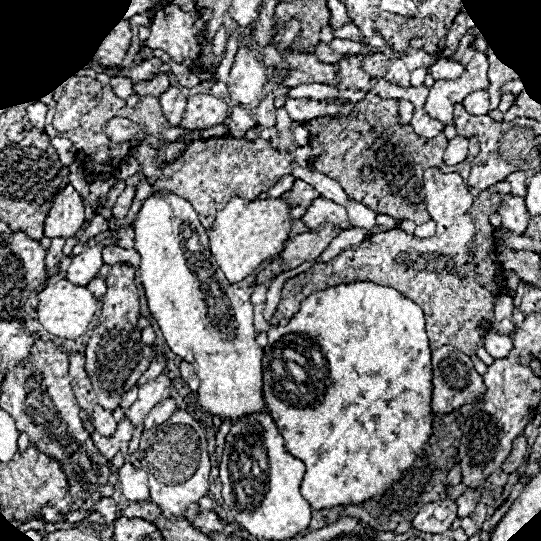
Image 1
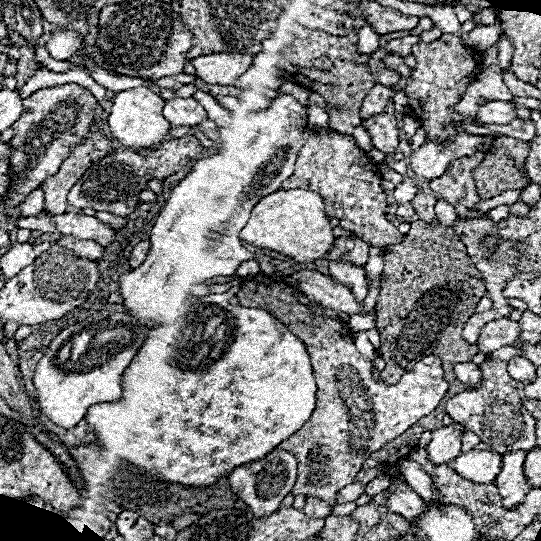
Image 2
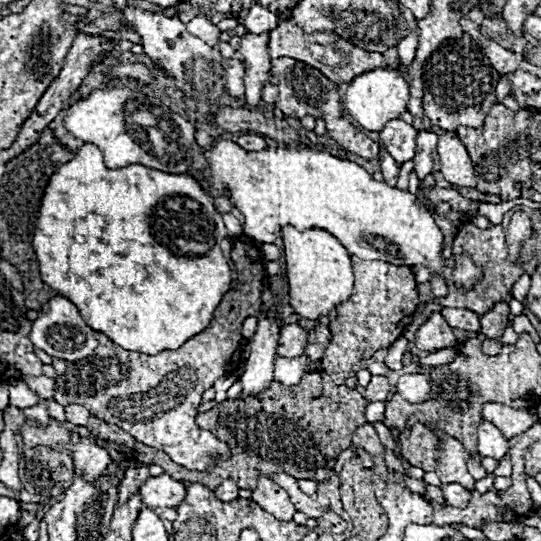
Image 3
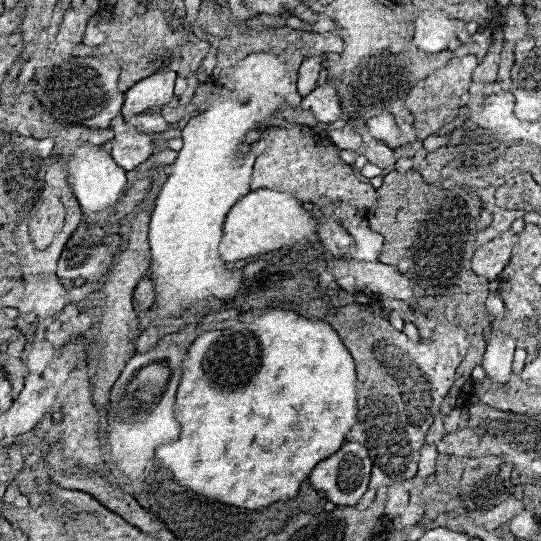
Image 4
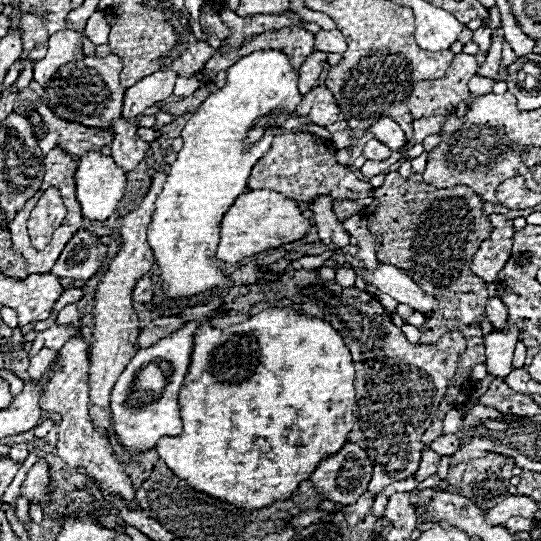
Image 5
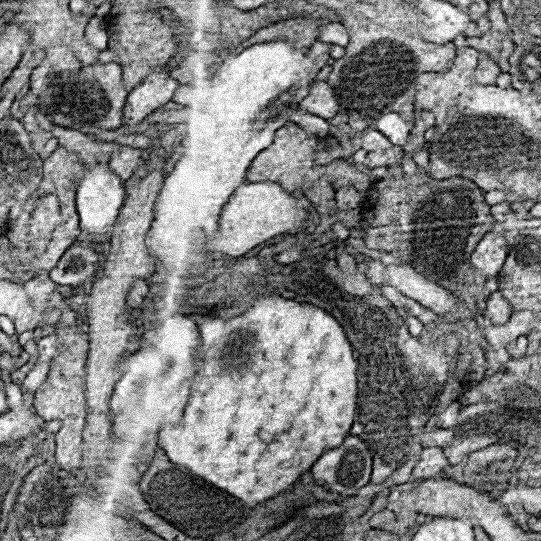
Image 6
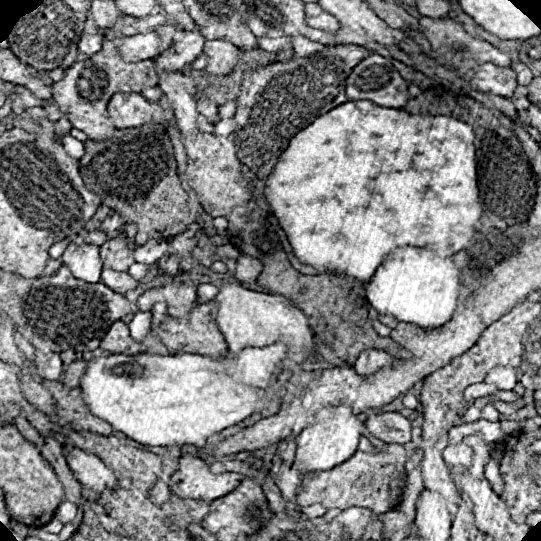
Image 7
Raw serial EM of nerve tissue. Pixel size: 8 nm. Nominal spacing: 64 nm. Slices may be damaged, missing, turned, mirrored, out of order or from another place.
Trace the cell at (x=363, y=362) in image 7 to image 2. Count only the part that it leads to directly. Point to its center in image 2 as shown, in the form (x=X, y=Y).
(x=139, y=253)

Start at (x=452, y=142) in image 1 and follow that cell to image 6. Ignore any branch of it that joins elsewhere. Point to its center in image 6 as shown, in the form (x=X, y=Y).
(x=499, y=310)

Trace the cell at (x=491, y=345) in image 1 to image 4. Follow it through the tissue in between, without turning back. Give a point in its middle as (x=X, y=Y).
(x=398, y=499)

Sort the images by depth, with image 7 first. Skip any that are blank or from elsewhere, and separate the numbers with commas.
7, 6, 5, 4, 3, 2, 1

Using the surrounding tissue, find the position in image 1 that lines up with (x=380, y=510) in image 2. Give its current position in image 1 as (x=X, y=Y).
(x=537, y=293)

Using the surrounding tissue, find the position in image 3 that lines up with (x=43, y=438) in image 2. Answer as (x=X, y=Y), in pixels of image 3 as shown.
(x=45, y=108)

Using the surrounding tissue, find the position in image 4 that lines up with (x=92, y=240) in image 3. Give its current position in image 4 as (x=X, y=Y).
(x=251, y=450)

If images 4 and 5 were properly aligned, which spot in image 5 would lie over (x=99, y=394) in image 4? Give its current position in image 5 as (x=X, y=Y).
(x=99, y=394)

